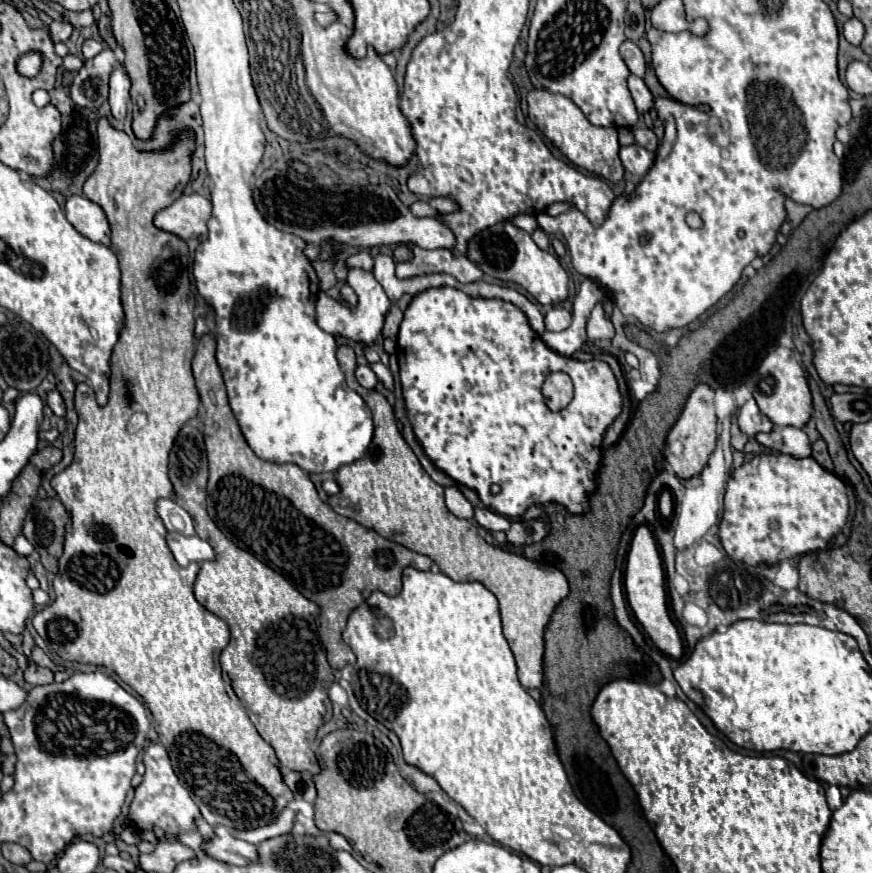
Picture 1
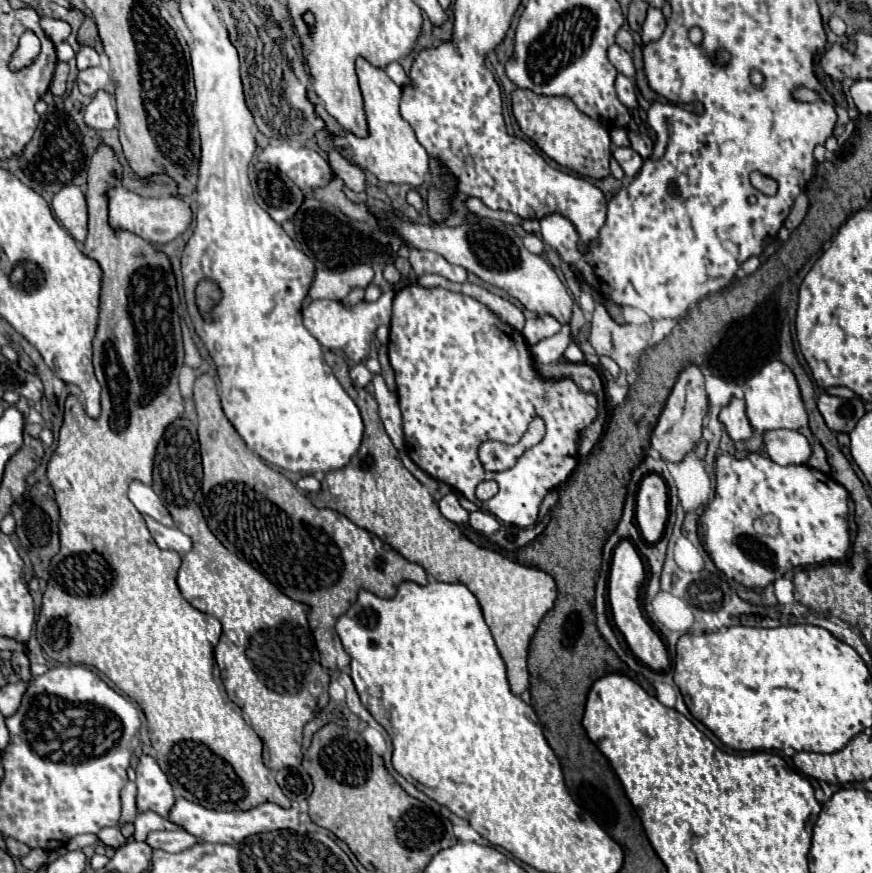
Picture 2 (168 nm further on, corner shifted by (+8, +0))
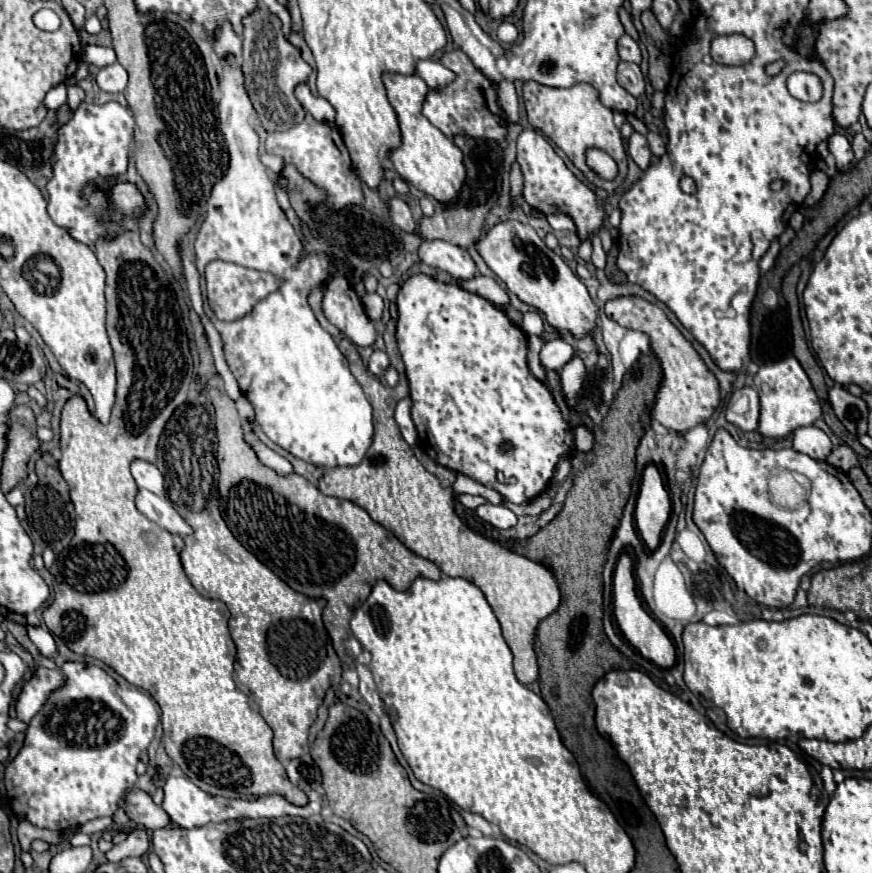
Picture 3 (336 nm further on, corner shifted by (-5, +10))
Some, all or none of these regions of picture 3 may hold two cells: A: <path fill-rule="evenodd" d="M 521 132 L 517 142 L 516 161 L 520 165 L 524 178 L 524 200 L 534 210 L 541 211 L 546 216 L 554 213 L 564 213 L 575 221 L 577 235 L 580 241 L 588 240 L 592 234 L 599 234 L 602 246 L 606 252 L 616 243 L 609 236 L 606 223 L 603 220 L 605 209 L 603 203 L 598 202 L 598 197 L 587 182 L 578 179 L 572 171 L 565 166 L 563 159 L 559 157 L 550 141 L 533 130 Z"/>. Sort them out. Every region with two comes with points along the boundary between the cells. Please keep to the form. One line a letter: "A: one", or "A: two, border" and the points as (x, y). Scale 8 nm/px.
A: one

